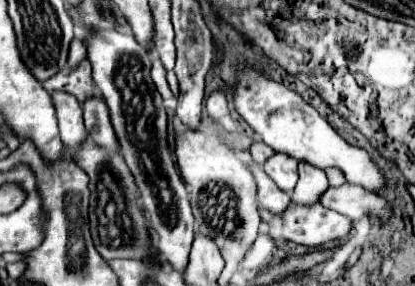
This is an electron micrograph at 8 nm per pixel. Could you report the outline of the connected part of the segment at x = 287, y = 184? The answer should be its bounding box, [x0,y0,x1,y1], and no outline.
[263,153,297,191]

